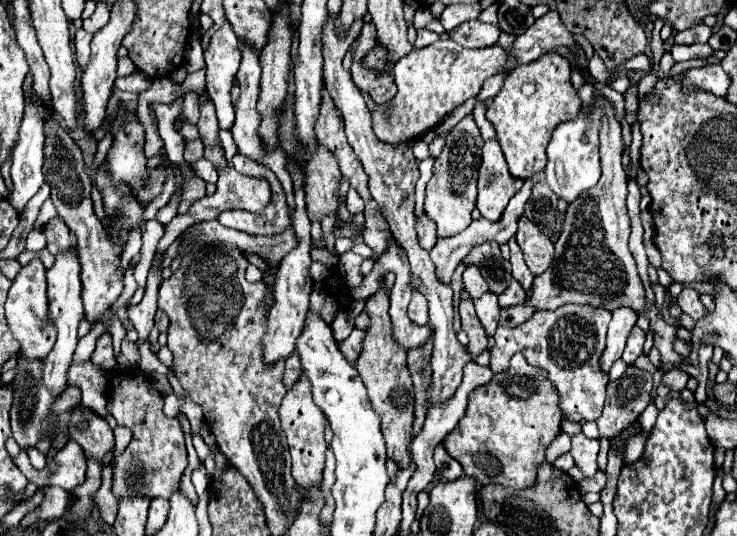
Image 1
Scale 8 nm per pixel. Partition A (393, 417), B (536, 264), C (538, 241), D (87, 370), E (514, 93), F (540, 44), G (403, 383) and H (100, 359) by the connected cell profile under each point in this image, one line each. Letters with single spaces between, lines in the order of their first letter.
A G
B C
D
E
F
H

